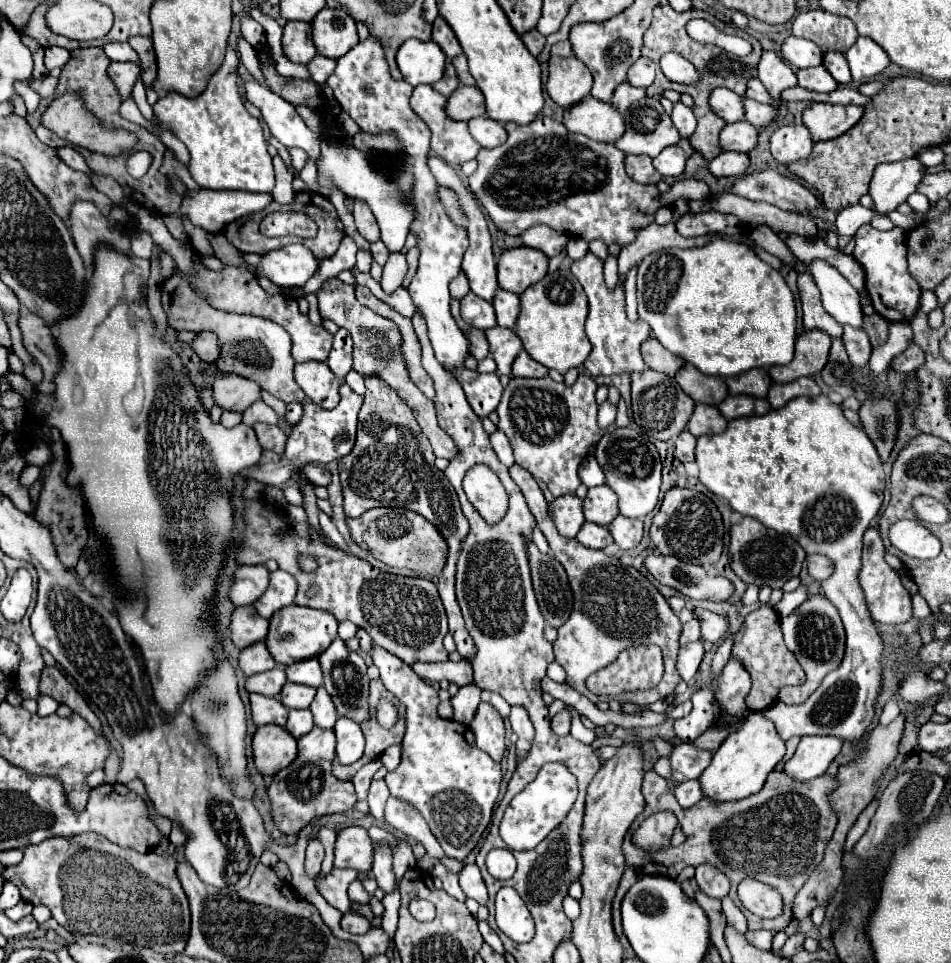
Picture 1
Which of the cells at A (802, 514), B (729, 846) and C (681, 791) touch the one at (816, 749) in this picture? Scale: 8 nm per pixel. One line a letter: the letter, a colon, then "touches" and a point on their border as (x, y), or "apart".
A: touches (823, 735)
B: touches (802, 780)
C: apart

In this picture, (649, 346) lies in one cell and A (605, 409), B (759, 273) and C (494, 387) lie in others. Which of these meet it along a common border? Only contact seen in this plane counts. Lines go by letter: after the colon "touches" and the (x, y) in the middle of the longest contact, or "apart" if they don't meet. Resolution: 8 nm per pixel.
A: apart
B: touches (667, 349)
C: apart

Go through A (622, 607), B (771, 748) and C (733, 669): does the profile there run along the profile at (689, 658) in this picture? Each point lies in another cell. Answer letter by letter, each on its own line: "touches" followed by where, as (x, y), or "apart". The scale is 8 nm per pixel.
A: touches (675, 664)
B: apart
C: apart

